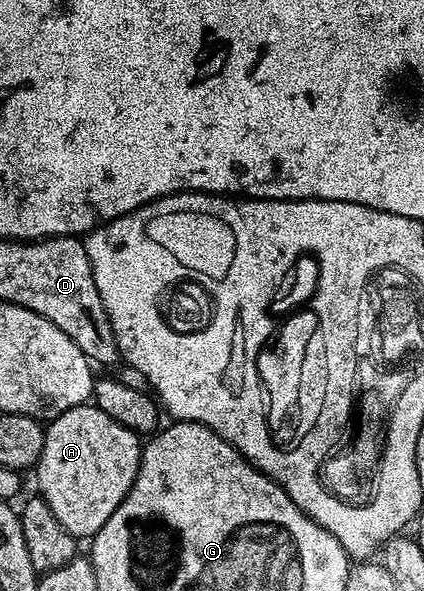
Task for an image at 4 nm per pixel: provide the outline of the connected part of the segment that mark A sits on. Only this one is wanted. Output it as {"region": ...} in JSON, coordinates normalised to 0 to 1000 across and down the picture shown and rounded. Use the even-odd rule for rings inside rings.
{"region":[[[217,682],[149,695],[106,726],[101,763],[83,788],[94,839],[160,902],[184,912],[217,910],[302,838],[333,788],[335,758],[325,734]]]}

